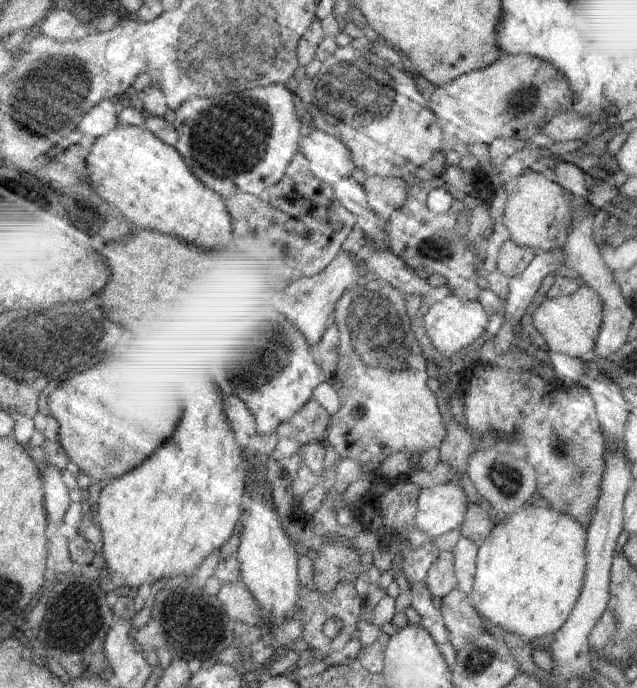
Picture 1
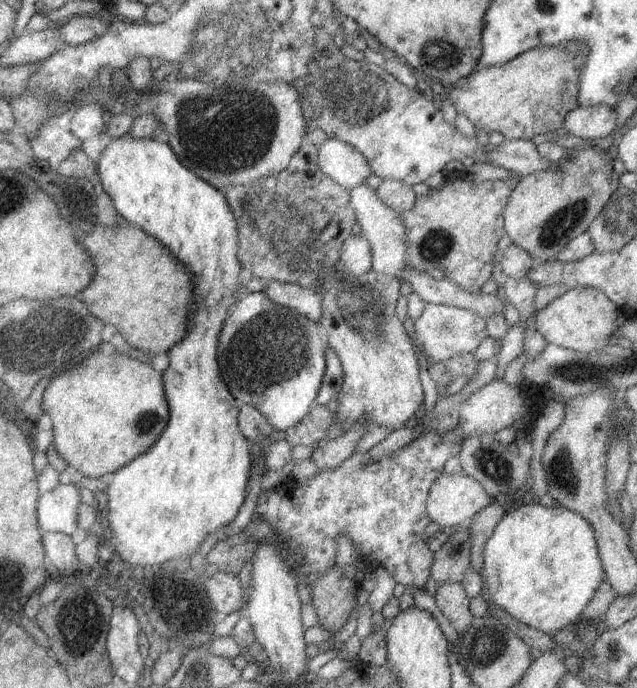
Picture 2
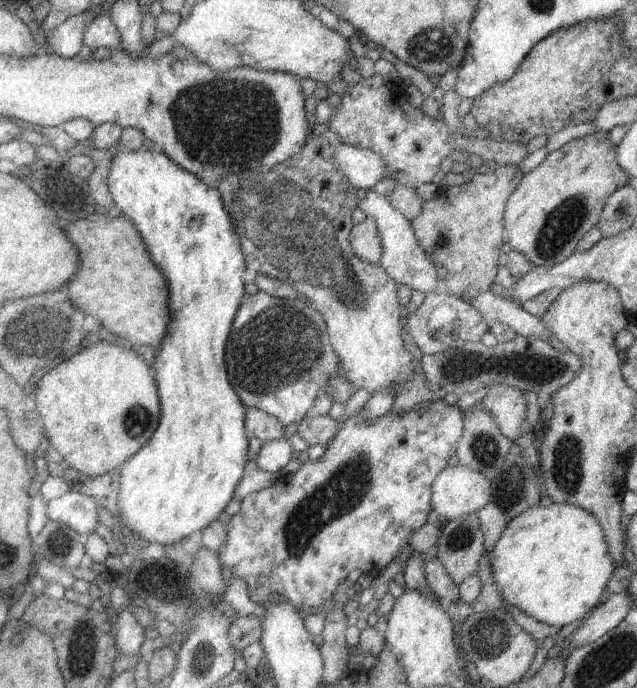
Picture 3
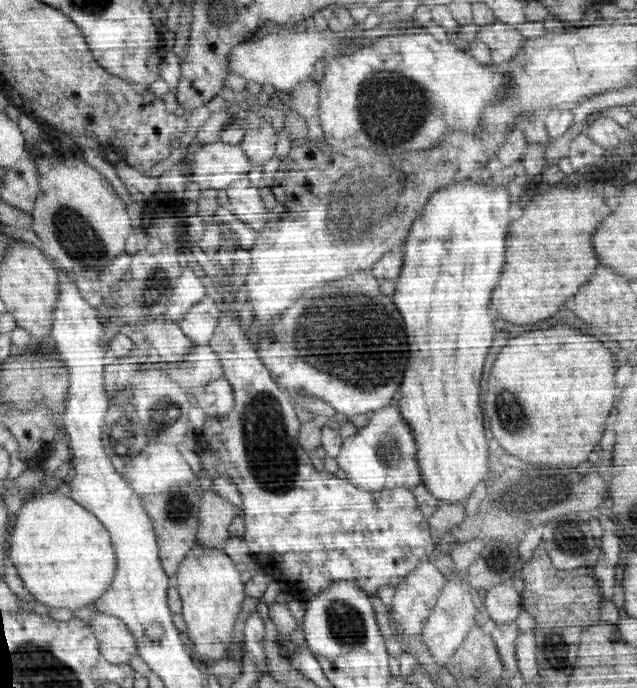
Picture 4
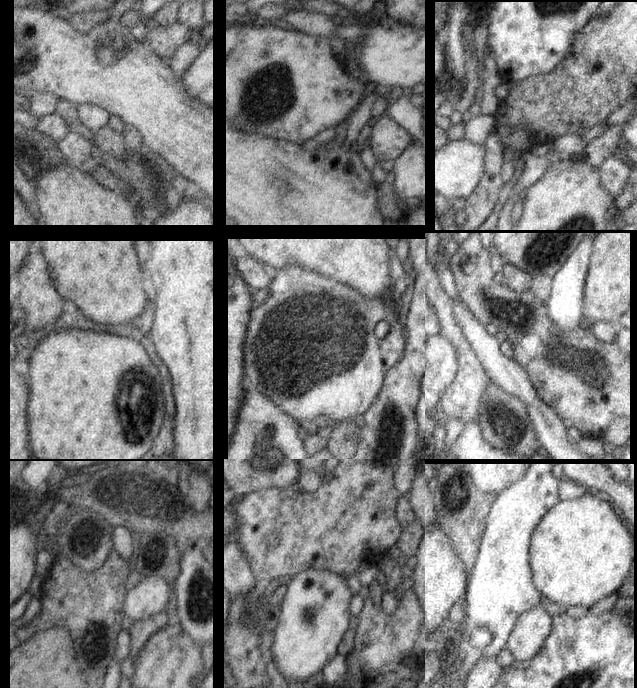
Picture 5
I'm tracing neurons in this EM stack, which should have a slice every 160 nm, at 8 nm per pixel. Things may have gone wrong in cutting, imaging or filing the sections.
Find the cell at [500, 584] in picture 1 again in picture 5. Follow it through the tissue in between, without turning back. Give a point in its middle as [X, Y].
[580, 551]

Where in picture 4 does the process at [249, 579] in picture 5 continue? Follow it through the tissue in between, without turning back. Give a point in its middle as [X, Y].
[415, 595]

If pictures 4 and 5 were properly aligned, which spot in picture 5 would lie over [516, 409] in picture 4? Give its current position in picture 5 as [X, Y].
[130, 420]

